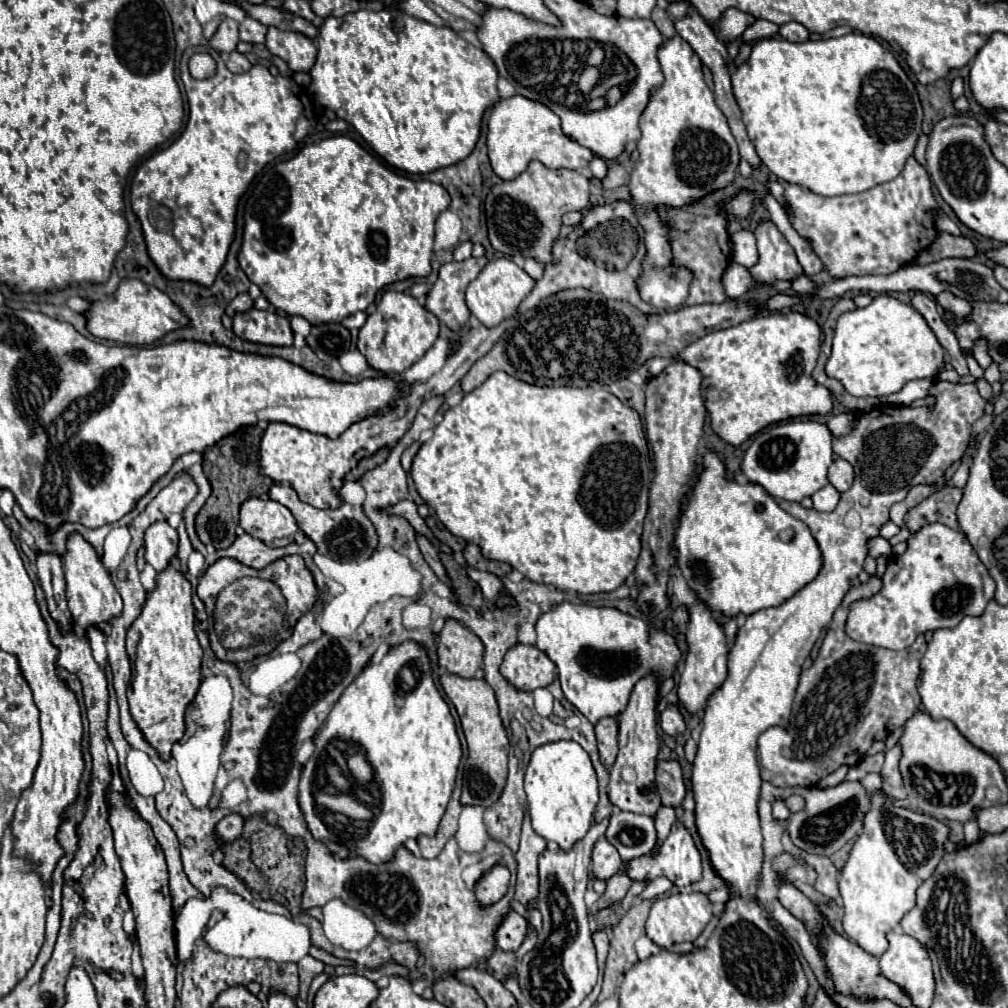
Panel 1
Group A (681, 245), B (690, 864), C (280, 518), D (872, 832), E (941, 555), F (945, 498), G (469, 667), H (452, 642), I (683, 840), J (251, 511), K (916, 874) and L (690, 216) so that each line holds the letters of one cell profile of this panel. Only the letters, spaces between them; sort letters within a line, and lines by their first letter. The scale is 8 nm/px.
A L
B I
C J
D K
E
F
G H

